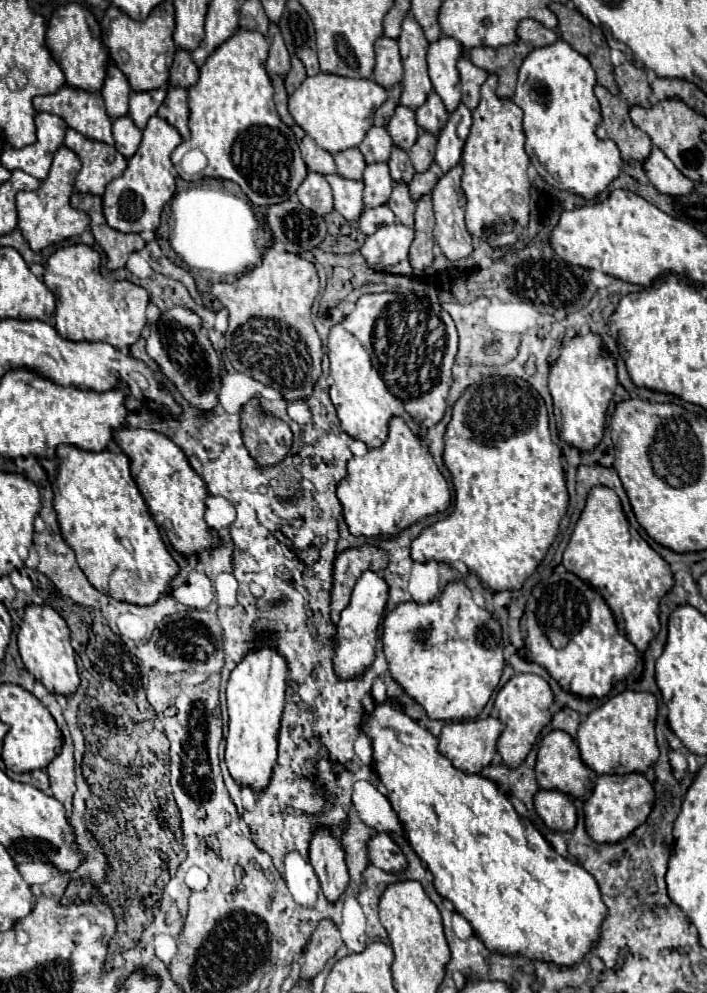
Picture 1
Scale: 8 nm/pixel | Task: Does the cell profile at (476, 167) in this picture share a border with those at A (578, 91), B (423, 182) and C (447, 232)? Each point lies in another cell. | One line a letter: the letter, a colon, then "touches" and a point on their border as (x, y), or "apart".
A: touches (523, 130)
B: apart
C: touches (465, 205)

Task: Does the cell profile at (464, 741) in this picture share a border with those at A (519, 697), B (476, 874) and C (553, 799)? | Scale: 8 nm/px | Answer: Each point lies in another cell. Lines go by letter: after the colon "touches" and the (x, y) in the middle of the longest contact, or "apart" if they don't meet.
A: touches (500, 734)
B: touches (451, 761)
C: apart

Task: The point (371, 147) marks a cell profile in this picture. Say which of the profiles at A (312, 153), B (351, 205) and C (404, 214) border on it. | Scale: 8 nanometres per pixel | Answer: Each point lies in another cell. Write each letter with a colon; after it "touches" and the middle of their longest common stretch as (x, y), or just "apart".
A: apart
B: apart
C: apart

